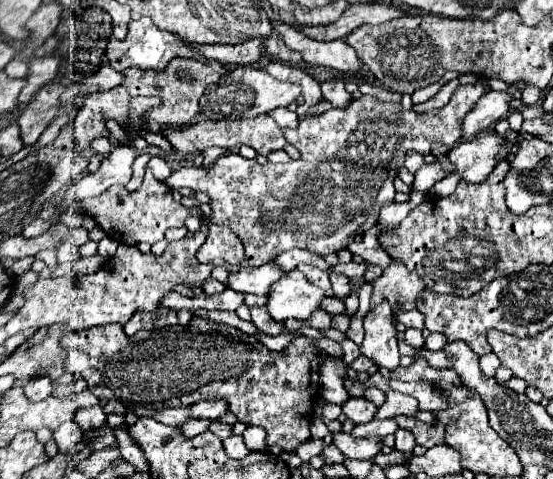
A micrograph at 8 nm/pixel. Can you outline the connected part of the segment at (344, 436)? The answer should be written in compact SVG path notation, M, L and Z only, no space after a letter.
M343 431L333 435L333 445L347 459L357 459L357 461L373 459L383 447L379 437L359 437L359 439L355 439L351 433L343 433Z

